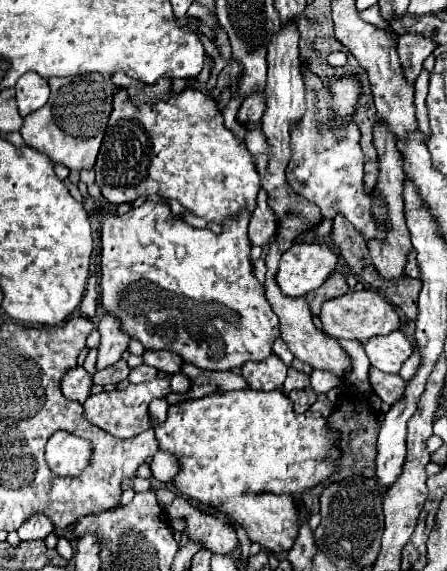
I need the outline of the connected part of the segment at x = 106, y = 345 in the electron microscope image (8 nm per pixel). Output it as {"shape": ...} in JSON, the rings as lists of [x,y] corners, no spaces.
{"shape":[[[109,314],[101,318],[97,330],[101,334],[101,344],[99,344],[99,356],[95,368],[103,370],[121,358],[121,354],[129,344],[129,336],[119,330],[119,322]]]}

